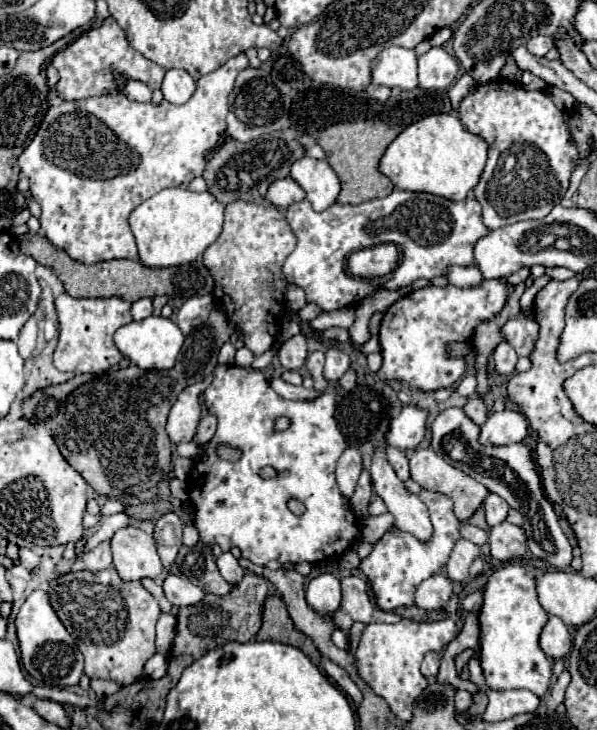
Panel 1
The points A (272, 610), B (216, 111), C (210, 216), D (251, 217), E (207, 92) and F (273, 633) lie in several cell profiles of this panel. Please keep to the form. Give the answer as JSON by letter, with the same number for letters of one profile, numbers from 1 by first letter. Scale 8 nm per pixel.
{"A":1,"B":2,"C":3,"D":4,"E":2,"F":1}

